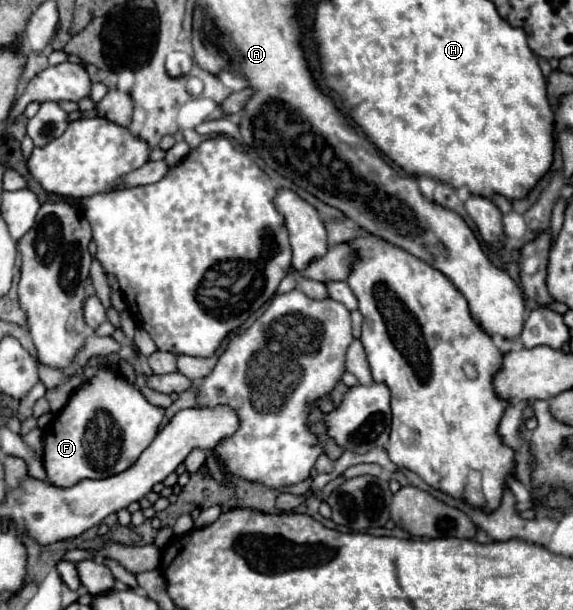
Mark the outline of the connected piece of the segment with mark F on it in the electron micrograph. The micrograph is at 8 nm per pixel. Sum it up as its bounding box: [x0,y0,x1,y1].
[42,365,164,487]

